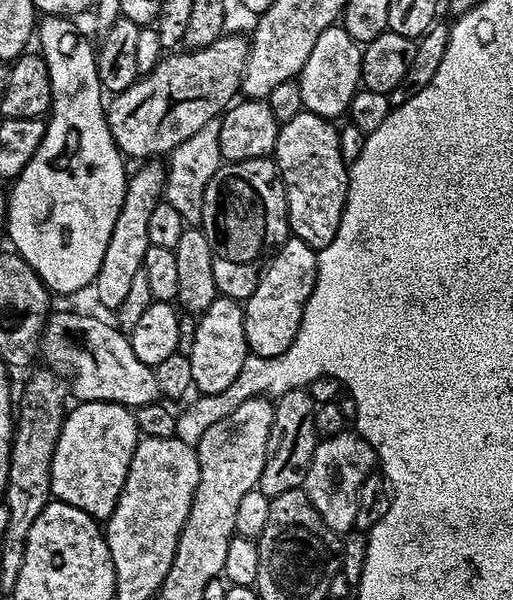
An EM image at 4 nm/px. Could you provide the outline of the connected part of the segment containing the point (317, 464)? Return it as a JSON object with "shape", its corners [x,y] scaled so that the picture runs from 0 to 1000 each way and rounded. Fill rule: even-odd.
{"shape":[[[673,718],[618,733],[589,813],[604,838],[612,838],[620,858],[628,858],[635,878],[643,878],[659,892],[669,892],[688,880],[706,805],[729,788],[735,775],[733,755],[721,738],[713,738],[713,732],[706,732],[692,718]]]}

